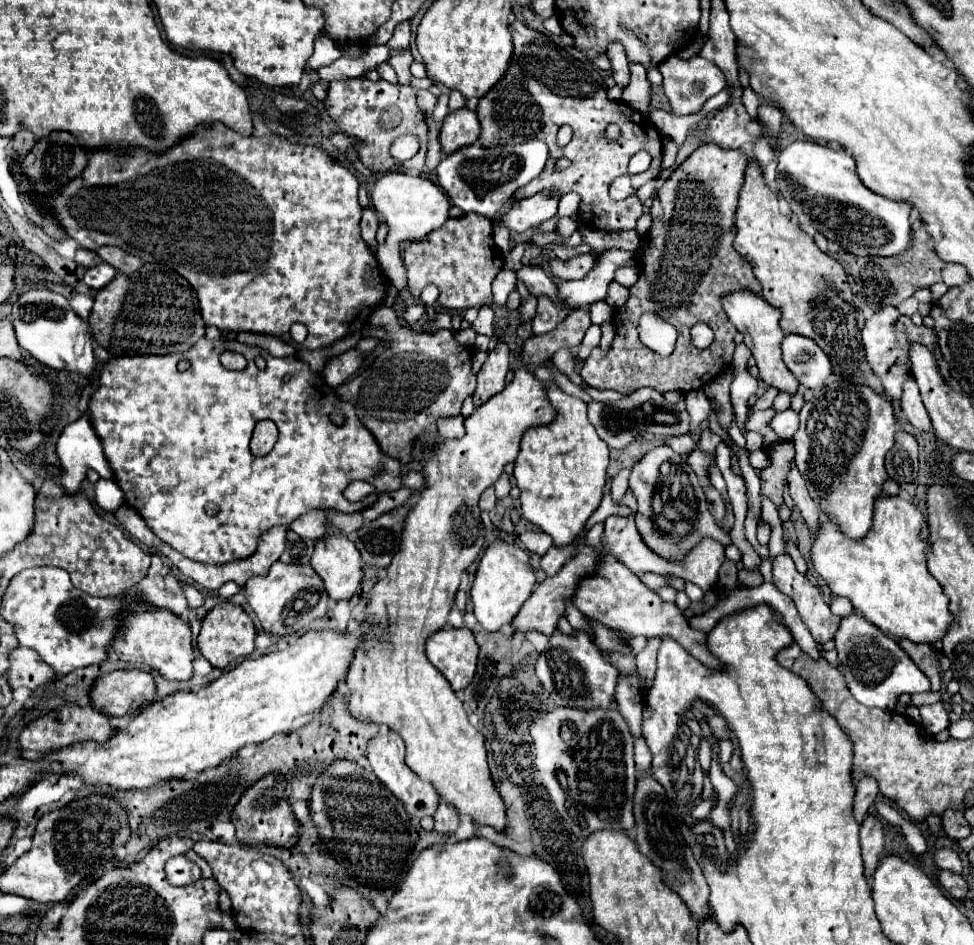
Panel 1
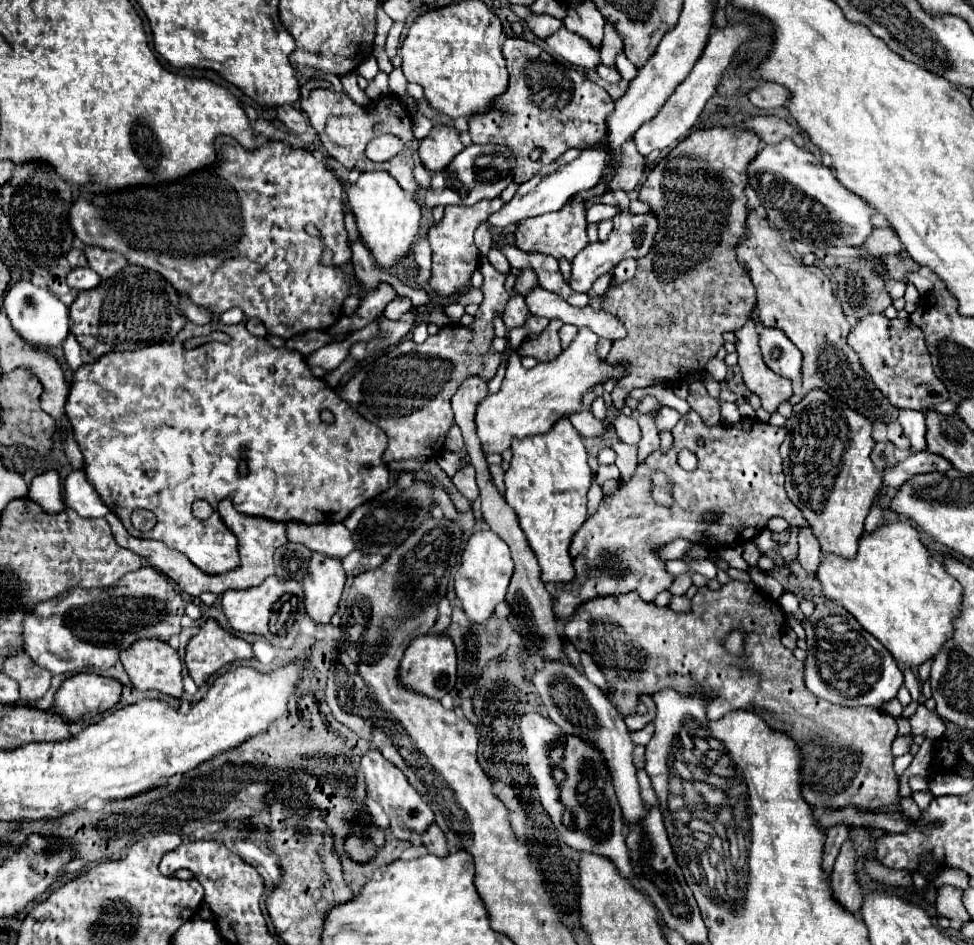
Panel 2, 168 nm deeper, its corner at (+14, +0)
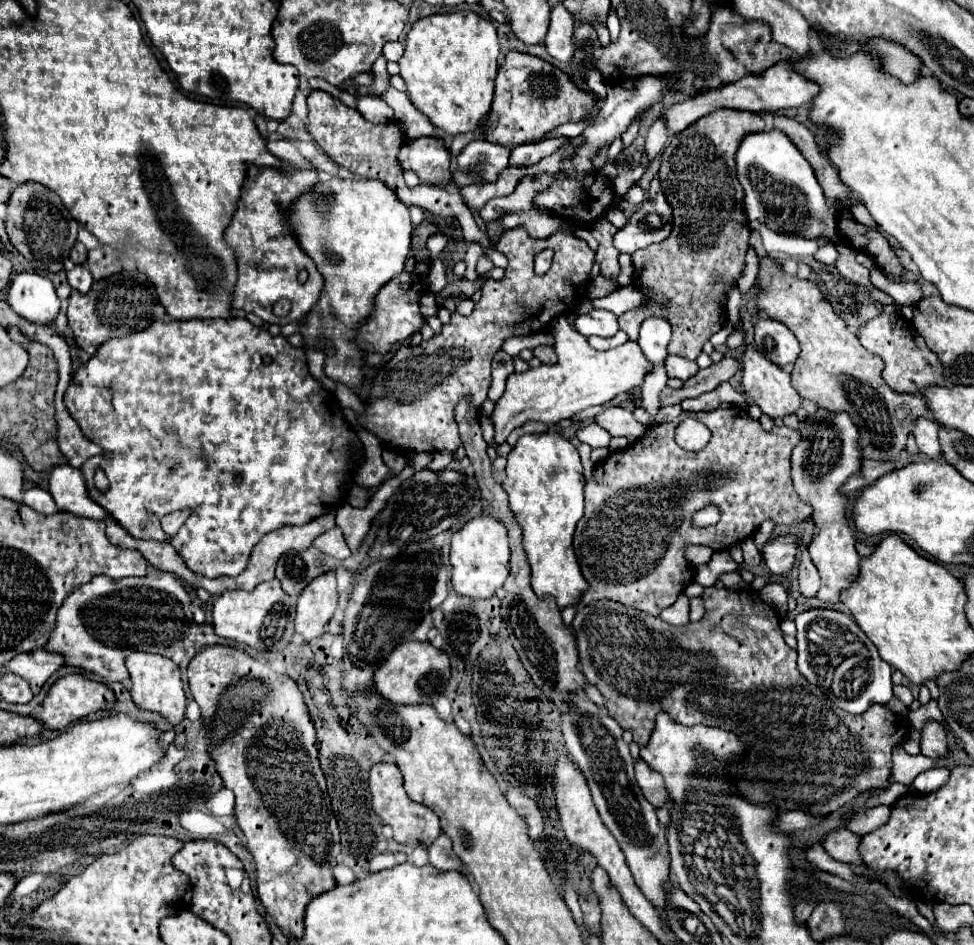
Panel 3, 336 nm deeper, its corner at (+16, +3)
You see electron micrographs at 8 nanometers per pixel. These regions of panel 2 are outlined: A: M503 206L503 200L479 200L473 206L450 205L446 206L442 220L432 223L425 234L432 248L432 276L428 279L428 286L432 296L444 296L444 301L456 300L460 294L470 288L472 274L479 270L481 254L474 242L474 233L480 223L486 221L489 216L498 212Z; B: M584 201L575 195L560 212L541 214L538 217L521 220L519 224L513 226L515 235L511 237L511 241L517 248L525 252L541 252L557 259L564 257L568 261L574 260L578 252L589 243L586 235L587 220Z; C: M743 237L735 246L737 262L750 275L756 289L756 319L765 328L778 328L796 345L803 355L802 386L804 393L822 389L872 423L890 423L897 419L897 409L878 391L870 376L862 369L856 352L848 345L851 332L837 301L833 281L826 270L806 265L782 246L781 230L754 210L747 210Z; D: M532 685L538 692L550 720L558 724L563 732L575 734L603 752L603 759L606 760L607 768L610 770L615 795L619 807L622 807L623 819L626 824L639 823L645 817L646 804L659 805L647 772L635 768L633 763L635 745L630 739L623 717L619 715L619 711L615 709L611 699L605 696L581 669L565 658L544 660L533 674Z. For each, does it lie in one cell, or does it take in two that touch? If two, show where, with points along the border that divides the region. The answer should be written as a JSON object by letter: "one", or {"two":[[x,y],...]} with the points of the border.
{"A":"one","B":"one","C":"one","D":{"two":[[637,769],[636,779],[640,796],[646,803]]}}

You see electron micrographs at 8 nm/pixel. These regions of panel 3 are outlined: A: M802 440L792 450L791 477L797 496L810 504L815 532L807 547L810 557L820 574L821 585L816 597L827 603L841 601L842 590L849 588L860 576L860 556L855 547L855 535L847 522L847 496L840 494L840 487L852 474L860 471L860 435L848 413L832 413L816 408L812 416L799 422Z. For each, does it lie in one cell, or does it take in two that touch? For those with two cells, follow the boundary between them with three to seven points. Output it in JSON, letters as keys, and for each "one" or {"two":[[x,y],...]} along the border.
{"A":"one"}

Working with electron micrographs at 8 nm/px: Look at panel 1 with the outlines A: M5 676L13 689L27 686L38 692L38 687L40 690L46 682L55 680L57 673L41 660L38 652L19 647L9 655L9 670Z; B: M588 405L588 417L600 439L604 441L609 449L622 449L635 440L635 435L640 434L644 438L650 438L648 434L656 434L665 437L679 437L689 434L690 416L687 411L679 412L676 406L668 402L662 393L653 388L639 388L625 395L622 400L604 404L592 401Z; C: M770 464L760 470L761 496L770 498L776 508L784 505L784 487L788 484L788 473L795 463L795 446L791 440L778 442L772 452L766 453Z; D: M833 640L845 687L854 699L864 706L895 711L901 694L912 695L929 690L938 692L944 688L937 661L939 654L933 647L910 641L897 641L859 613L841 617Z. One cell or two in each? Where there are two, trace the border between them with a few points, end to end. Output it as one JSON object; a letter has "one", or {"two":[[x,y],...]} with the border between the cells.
{"A":"one","B":"one","C":"one","D":{"two":[[899,641],[898,643],[903,651],[927,678],[931,689]]}}

